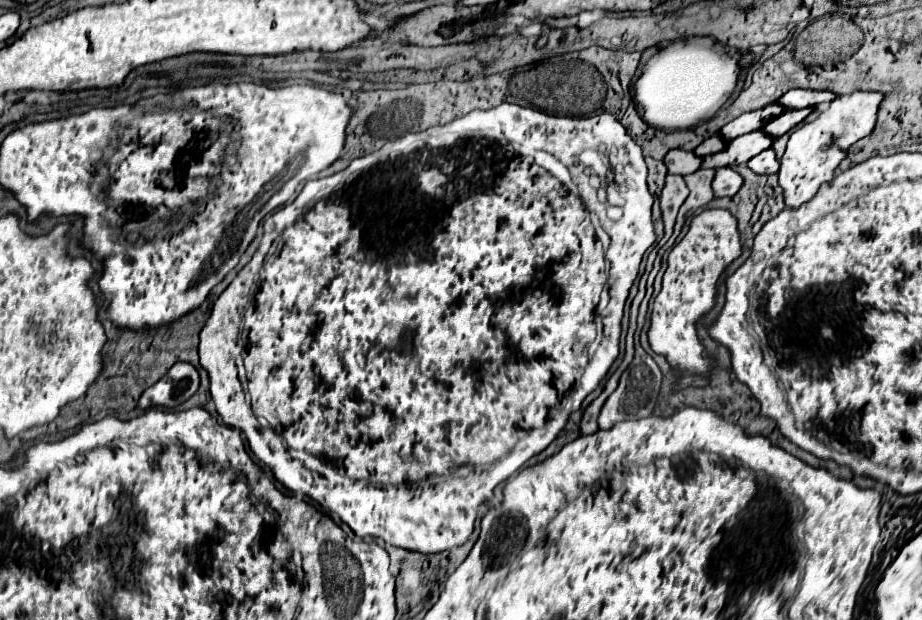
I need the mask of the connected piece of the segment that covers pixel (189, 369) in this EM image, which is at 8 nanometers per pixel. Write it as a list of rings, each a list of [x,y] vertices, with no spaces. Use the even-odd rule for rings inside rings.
[[[173,364],[169,368],[169,372],[155,382],[153,386],[149,386],[137,406],[141,410],[149,410],[153,406],[163,406],[163,408],[175,408],[179,404],[183,404],[185,400],[189,400],[199,388],[199,374],[191,364]]]

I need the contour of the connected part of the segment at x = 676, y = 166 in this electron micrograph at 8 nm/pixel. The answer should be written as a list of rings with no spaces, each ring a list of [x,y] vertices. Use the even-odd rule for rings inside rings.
[[[671,150],[667,156],[665,156],[665,166],[669,168],[671,174],[681,174],[681,176],[687,176],[687,174],[693,174],[701,168],[701,158],[695,156],[693,152],[687,152],[687,150]]]

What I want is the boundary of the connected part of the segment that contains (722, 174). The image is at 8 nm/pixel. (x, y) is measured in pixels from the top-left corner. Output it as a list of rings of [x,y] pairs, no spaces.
[[[719,168],[713,180],[713,192],[717,198],[721,196],[735,196],[743,186],[743,176],[731,168]]]

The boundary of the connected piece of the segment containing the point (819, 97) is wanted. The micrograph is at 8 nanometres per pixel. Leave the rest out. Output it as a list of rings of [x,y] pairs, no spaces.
[[[791,90],[779,98],[779,104],[783,104],[789,110],[793,110],[793,108],[799,110],[799,108],[815,106],[821,102],[831,102],[835,98],[837,98],[837,94],[833,94],[829,90]]]

